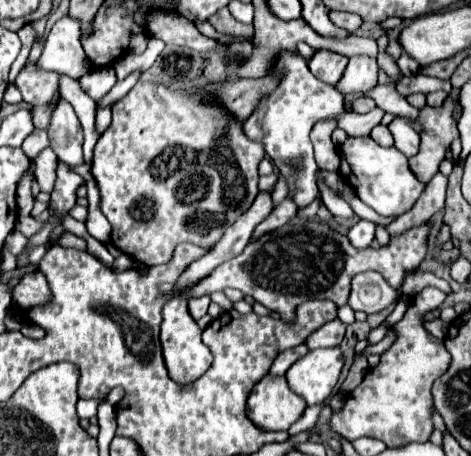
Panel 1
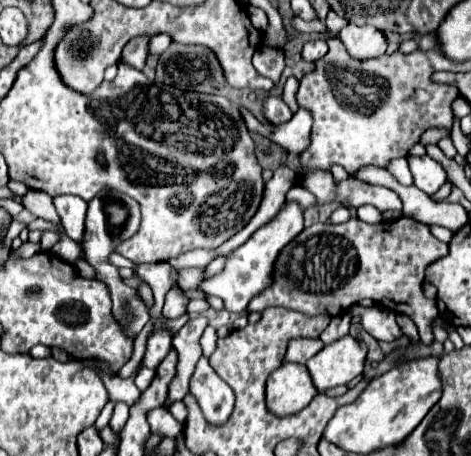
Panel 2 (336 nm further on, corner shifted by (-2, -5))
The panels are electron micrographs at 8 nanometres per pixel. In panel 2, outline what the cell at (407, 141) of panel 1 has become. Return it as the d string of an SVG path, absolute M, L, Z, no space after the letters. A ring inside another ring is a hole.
M428 155L408 157L408 161L410 161L410 171L414 175L414 185L426 195L434 195L446 183L446 171L442 169L440 163L436 163Z

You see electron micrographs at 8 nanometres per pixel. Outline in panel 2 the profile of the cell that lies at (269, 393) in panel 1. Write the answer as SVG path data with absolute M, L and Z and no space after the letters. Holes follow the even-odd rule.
M284 363L268 377L266 383L266 405L278 417L302 411L316 395L318 389L304 365Z

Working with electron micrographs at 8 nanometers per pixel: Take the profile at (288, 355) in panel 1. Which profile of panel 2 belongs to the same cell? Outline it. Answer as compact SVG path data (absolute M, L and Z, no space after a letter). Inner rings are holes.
M298 337L292 339L286 351L286 361L292 363L306 363L310 357L314 357L320 349L324 347L324 343L320 339L306 339L306 337Z

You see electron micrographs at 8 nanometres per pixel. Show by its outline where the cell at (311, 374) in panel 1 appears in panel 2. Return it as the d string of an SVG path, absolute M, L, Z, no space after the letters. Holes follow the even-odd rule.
M346 335L330 345L326 345L318 355L314 355L306 367L314 379L318 391L346 385L358 377L364 369L366 347L362 341L356 341L352 335Z

